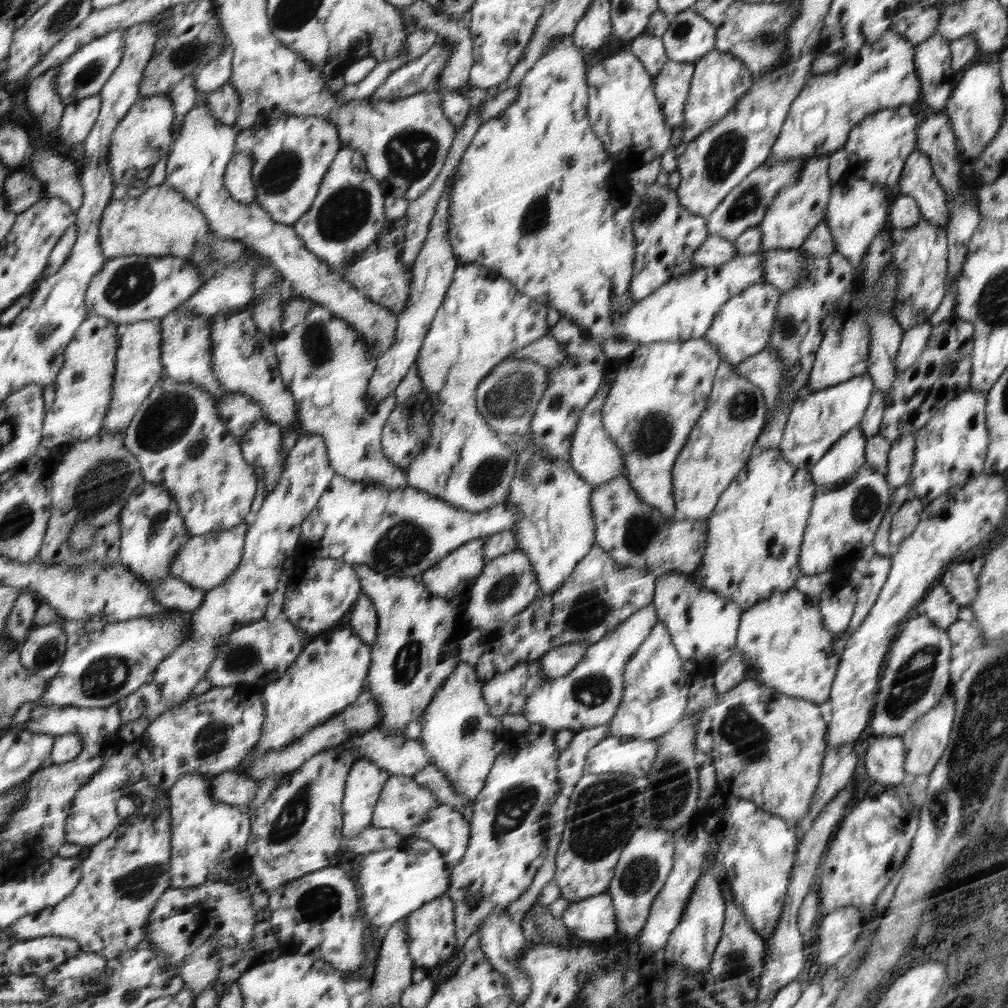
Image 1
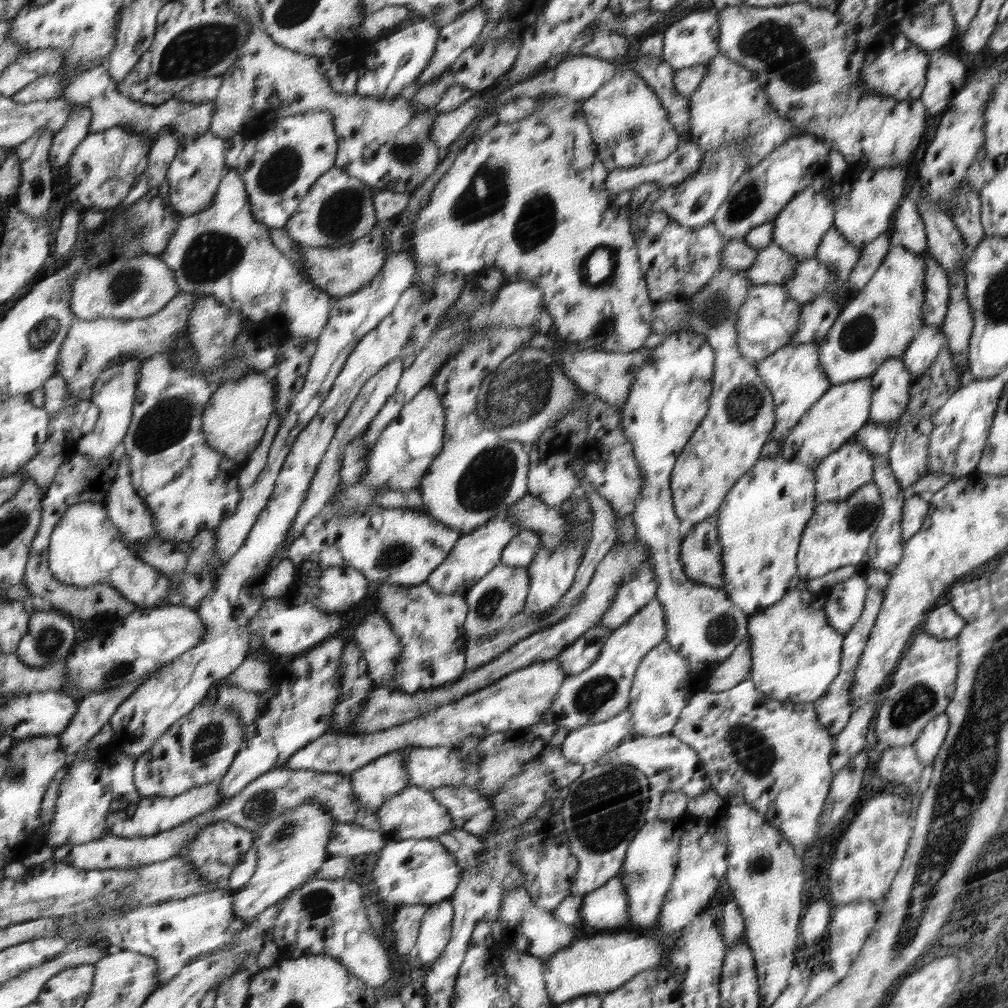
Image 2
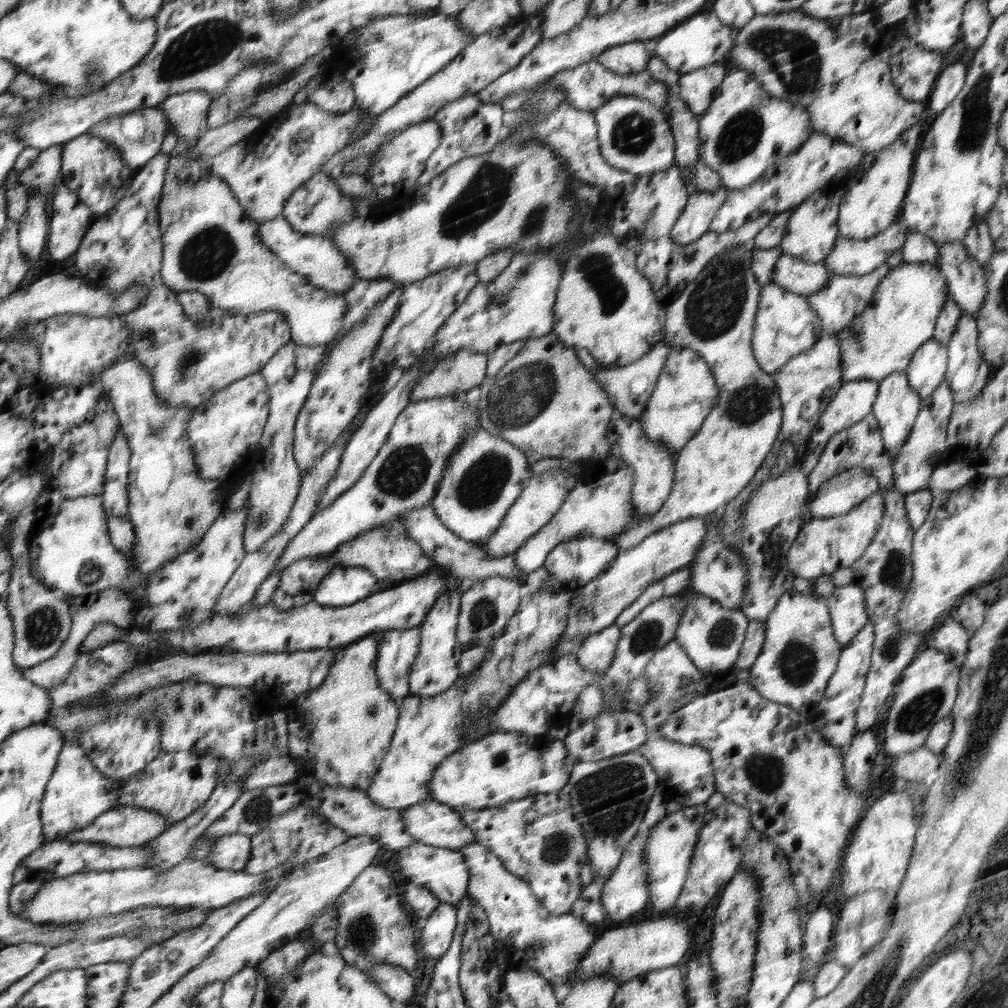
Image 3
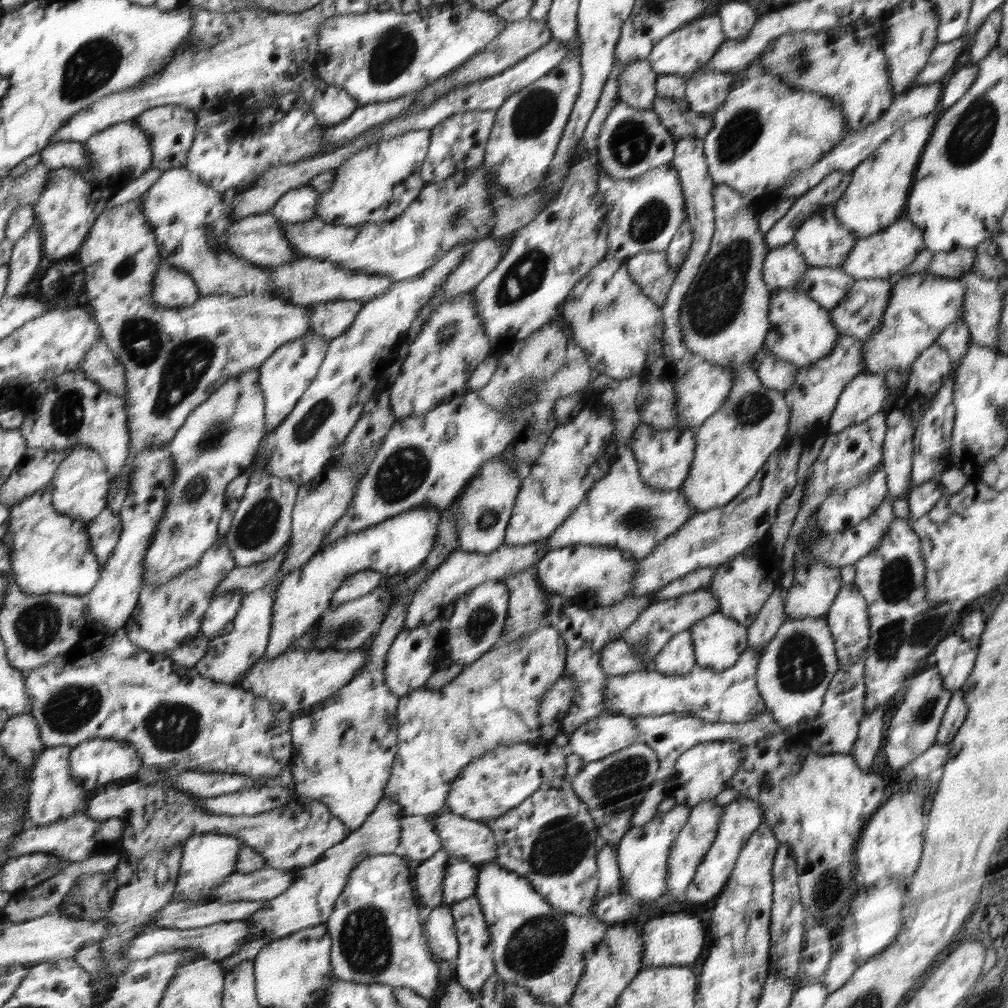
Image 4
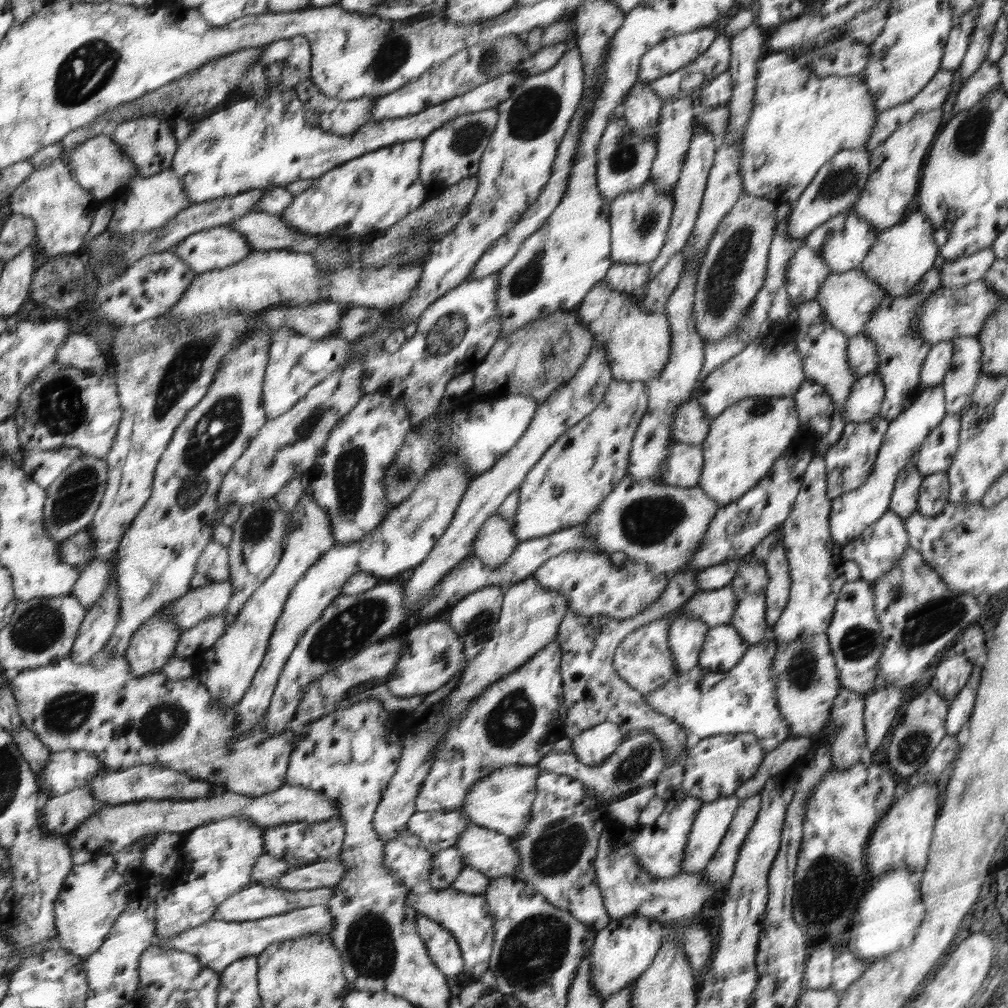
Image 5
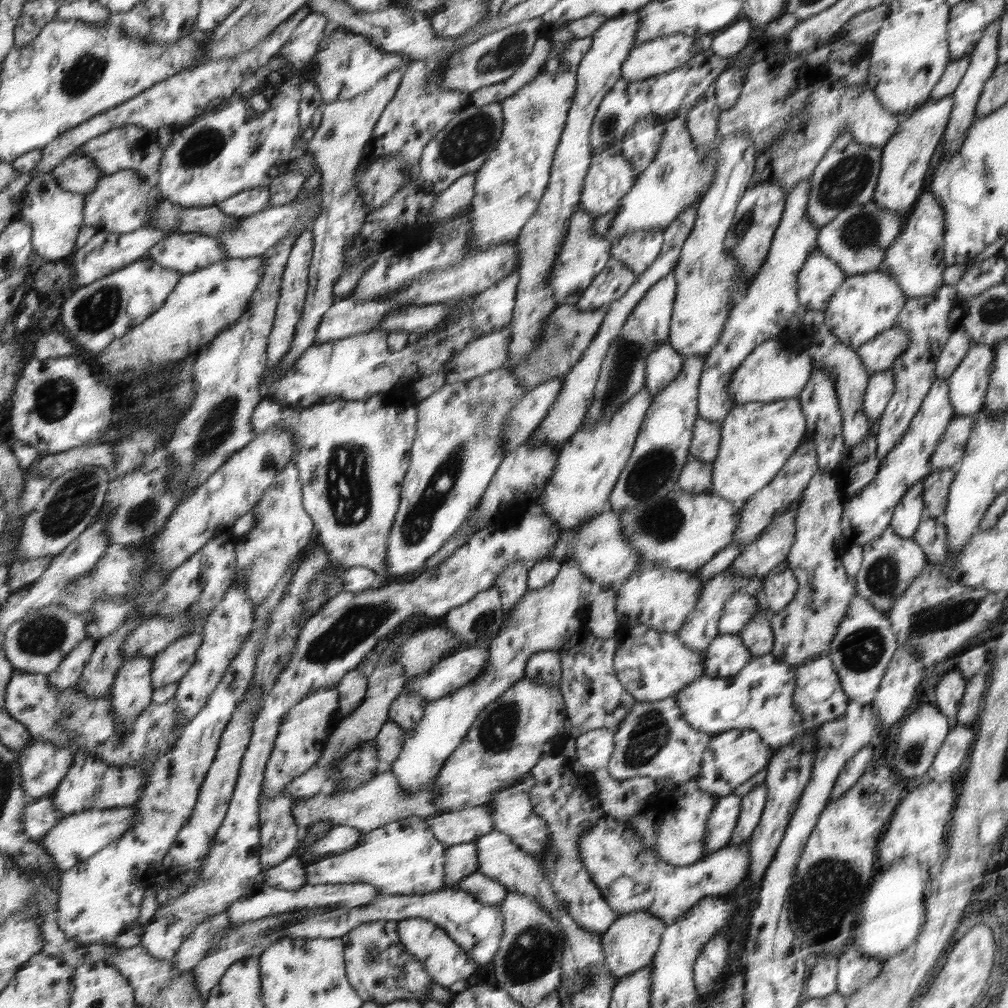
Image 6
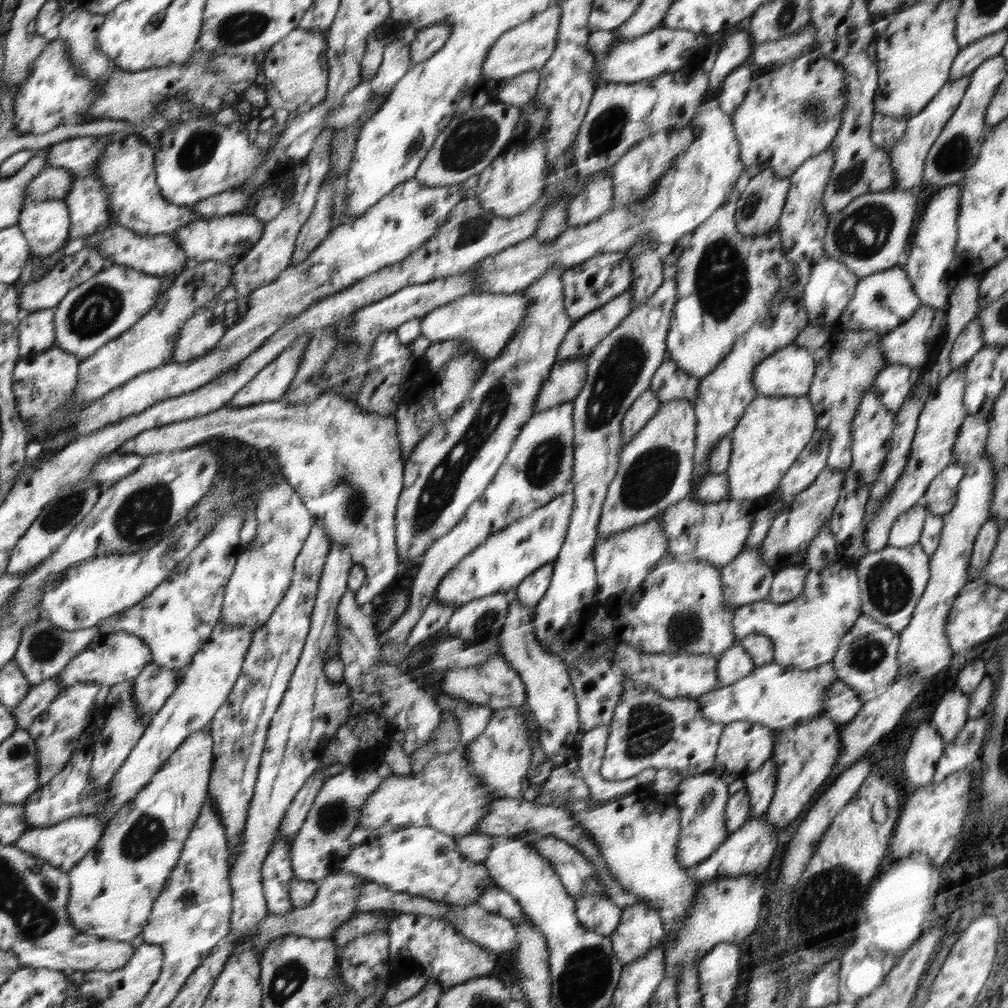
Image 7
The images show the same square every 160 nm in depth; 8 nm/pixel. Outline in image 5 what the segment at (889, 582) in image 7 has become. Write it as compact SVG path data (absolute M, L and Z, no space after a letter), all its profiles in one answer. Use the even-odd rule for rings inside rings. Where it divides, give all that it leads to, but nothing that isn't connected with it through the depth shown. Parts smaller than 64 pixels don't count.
M888 510L874 525L868 526L863 533L840 547L844 560L854 561L860 568L861 577L867 583L874 583L889 570L896 566L910 545L910 535L907 533L906 522L895 511Z

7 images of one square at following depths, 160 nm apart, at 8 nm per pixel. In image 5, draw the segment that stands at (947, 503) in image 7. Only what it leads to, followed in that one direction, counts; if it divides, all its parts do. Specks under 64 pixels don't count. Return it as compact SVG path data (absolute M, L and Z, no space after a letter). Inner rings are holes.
M946 471L929 474L923 478L917 512L925 518L940 514L948 503L949 495Z

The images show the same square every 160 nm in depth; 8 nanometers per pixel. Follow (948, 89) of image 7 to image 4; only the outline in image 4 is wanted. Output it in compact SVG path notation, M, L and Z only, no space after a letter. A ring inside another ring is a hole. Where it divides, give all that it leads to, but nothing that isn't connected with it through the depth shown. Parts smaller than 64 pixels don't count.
M933 112L907 122L858 168L852 170L851 184L834 209L843 226L854 233L858 240L880 233L888 226L895 225L896 220L901 220L906 200L910 200L908 194L911 194L914 168L923 154L924 146L927 146L928 138L931 138L934 122L936 115Z

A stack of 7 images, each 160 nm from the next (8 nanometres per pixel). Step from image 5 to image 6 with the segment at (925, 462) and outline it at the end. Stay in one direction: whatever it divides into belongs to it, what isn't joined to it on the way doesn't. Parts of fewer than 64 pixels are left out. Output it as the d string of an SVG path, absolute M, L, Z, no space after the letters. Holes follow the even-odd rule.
M970 415L956 416L952 419L946 433L940 438L936 453L932 455L932 472L955 469L962 459L962 453L964 453L970 433L972 433L972 427L974 427L974 419L970 418Z

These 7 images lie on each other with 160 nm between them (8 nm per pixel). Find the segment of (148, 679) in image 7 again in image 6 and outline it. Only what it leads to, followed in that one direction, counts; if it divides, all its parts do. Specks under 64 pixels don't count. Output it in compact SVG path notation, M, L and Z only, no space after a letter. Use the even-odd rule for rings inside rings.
M195 631L178 638L153 658L151 685L154 689L178 682L186 676L195 664L199 646L203 644L203 634Z

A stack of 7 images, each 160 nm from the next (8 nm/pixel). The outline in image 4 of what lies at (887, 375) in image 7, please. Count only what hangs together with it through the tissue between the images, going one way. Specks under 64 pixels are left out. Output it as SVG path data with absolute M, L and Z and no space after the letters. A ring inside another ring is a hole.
M861 373L855 376L840 393L834 413L824 424L824 431L836 433L860 424L882 410L889 390L886 378L876 373Z

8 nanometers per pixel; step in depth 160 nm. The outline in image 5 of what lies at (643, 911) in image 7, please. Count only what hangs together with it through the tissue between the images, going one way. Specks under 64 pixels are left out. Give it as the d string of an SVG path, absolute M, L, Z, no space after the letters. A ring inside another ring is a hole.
M633 916L612 919L598 932L588 960L591 967L591 986L603 1002L632 985L651 967L662 948L664 928L654 918Z

